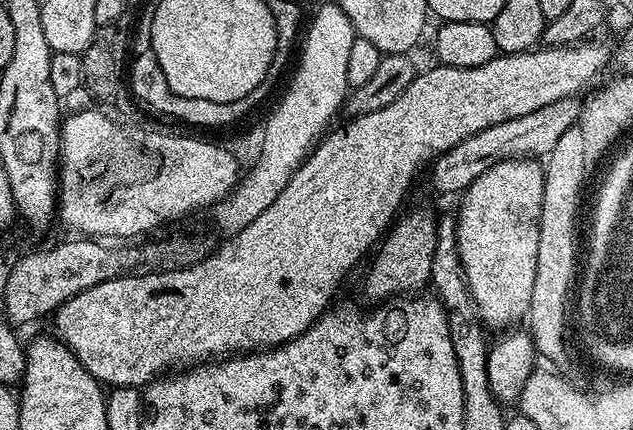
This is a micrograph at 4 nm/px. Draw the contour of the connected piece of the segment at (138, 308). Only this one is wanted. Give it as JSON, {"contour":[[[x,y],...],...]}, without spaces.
{"contour":[[[587,39],[577,45],[507,53],[480,67],[448,67],[438,63],[435,69],[423,73],[421,70],[408,83],[408,91],[388,103],[388,107],[359,113],[343,129],[327,132],[292,175],[284,191],[276,195],[272,207],[256,215],[244,231],[223,240],[215,253],[213,250],[183,269],[138,271],[88,287],[88,291],[68,299],[56,310],[52,317],[53,332],[106,387],[145,387],[175,367],[193,367],[227,355],[265,351],[299,337],[331,308],[330,300],[350,268],[381,242],[399,216],[402,200],[422,165],[429,166],[439,153],[456,147],[456,143],[468,139],[468,135],[476,135],[476,131],[484,131],[484,127],[496,127],[496,123],[540,111],[540,107],[548,107],[556,99],[582,95],[612,61],[611,50],[609,53],[595,41]]]}

